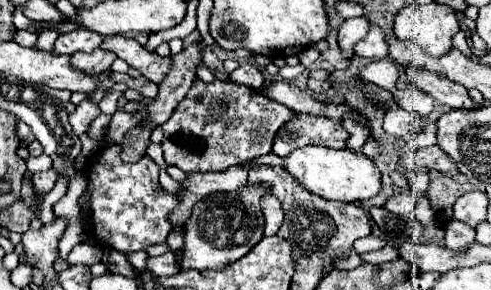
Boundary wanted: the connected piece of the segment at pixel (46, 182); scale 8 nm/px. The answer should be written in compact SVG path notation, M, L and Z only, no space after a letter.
M49 169L47 173L35 173L35 175L33 175L35 187L37 187L39 191L43 191L43 193L49 193L49 191L53 189L55 181L57 181L57 173L53 173L53 169Z

